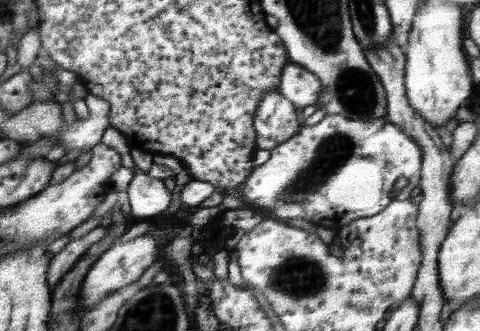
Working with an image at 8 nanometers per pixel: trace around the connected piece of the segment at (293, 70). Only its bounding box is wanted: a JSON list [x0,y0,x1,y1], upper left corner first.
[280,63,325,108]

